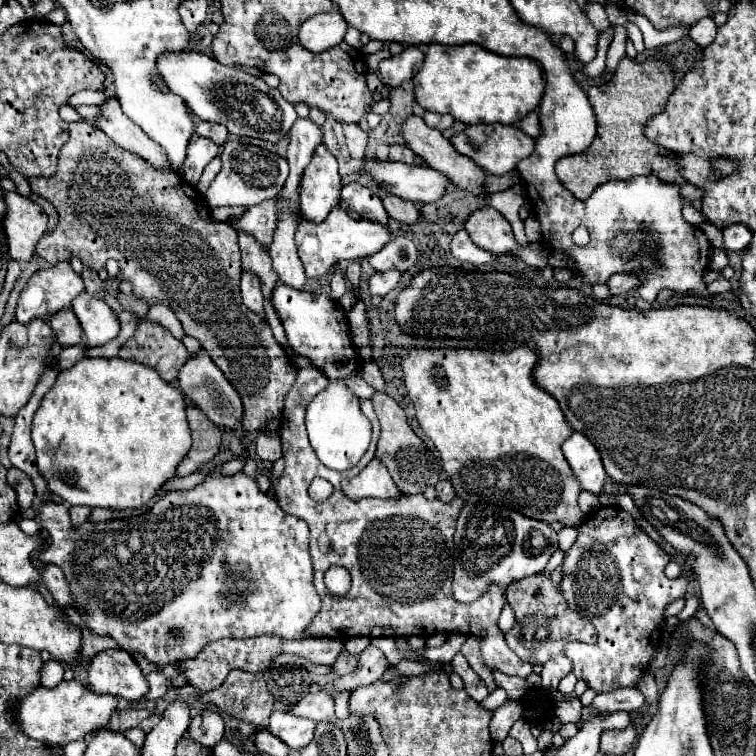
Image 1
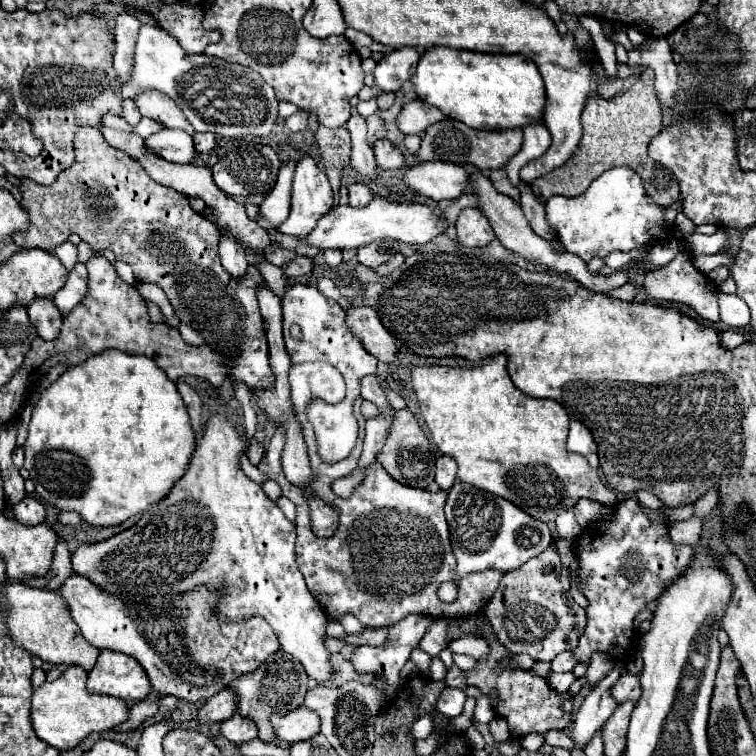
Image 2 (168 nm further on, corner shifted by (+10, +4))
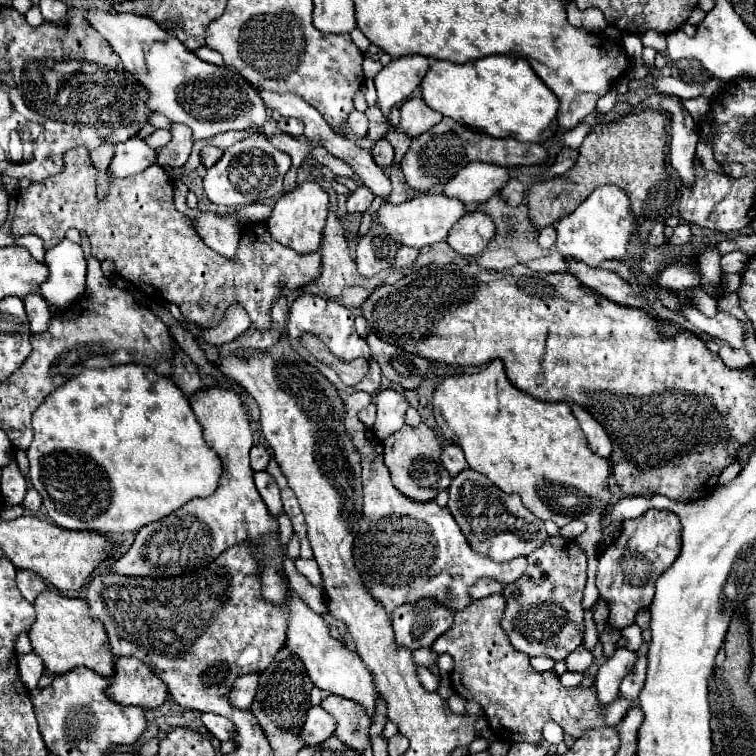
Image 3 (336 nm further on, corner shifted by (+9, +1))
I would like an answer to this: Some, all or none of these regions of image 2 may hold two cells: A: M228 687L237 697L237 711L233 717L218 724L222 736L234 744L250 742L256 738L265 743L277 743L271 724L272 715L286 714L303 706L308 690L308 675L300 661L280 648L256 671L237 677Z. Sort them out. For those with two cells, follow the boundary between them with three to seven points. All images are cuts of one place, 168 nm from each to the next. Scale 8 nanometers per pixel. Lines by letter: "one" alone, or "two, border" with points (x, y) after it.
A: two, border (235, 712), (245, 716), (256, 726), (258, 737)

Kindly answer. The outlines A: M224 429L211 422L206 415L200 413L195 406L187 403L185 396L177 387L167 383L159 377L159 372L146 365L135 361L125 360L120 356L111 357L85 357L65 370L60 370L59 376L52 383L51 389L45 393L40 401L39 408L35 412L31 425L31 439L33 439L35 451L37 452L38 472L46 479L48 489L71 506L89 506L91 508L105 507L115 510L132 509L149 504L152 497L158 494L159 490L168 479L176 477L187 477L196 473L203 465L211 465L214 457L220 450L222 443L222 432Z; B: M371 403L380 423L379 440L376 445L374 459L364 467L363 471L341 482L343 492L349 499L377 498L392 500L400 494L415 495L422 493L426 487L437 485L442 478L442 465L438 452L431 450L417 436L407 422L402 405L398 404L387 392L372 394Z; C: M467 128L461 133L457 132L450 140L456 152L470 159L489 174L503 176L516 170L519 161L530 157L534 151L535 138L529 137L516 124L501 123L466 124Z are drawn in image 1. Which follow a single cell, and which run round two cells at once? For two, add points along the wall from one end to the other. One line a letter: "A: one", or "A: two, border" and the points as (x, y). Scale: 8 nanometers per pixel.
A: two, border (187, 403), (185, 405), (185, 416), (190, 432), (191, 444), (175, 469), (176, 475)
B: two, border (374, 458), (377, 457), (384, 465), (400, 493)
C: one

